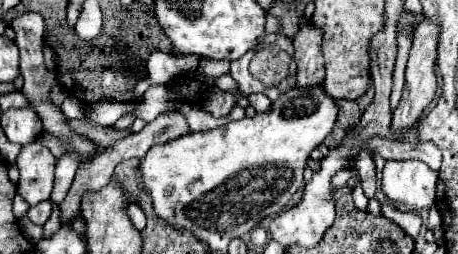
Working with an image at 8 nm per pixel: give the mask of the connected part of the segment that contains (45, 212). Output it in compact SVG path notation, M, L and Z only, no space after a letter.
M41 201L39 205L31 207L27 215L29 215L29 219L31 219L35 225L43 225L43 223L49 219L49 215L51 215L51 203L49 203L49 201Z

